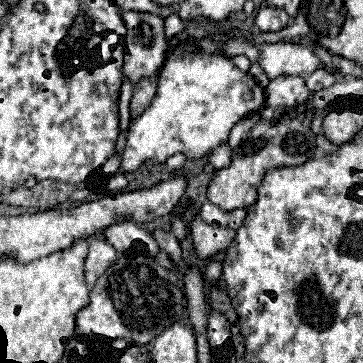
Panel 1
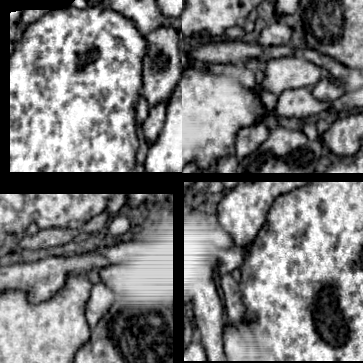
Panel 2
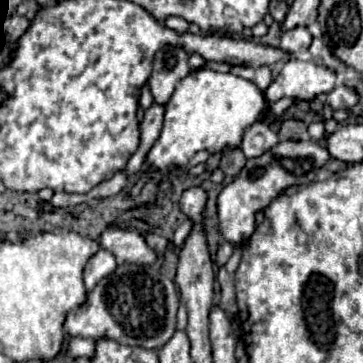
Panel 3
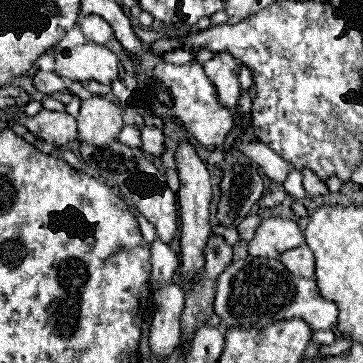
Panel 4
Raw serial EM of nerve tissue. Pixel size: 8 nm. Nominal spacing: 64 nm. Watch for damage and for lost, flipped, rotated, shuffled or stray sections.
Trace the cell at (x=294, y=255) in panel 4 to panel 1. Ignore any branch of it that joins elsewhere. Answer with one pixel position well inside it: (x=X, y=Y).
(x=100, y=255)

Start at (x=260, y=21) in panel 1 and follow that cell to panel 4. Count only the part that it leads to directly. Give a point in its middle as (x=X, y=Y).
(x=96, y=30)

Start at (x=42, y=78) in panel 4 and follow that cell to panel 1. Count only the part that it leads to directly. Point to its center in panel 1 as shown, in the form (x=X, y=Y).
(x=321, y=79)

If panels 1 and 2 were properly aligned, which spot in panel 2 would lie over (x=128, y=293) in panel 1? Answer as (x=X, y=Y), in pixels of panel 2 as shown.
(x=133, y=336)

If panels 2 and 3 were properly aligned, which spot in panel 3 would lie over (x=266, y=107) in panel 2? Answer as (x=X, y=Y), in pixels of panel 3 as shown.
(x=276, y=111)

